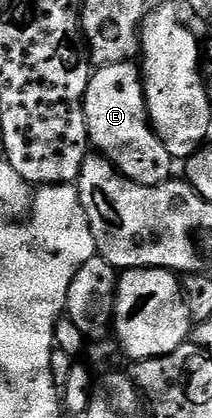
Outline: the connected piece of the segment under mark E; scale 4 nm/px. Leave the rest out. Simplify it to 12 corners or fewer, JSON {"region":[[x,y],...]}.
{"region":[[136,62],[90,74],[90,144],[131,181],[174,174]]}

